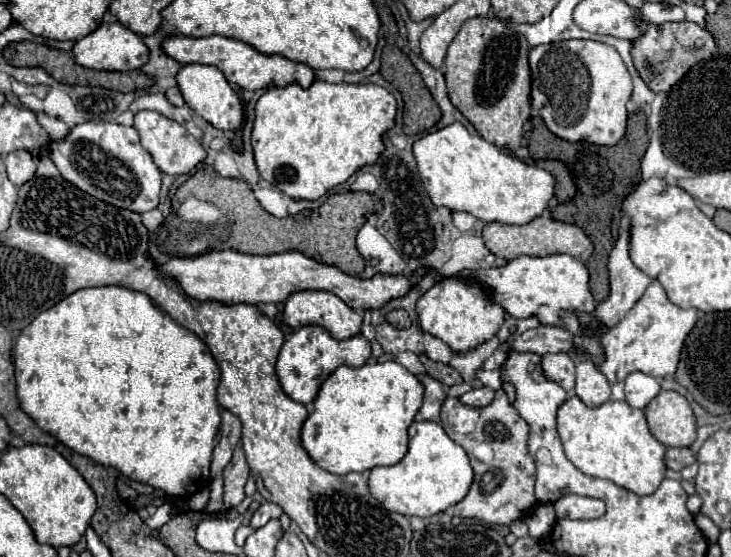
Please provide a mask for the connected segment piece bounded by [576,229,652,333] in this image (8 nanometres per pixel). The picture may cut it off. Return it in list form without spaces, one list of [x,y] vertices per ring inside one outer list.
[[[622,229],[620,231],[620,237],[618,237],[618,241],[616,241],[616,245],[614,245],[614,249],[612,249],[612,253],[610,253],[610,257],[608,257],[608,273],[610,273],[610,295],[608,295],[608,299],[606,301],[602,301],[602,303],[598,303],[596,305],[596,309],[594,311],[590,311],[590,313],[584,313],[584,311],[576,311],[576,315],[578,315],[578,321],[580,321],[580,325],[582,325],[582,329],[586,331],[586,333],[590,333],[590,329],[594,327],[594,325],[604,325],[604,327],[614,327],[632,307],[634,307],[634,303],[642,297],[642,293],[646,291],[646,287],[652,283],[652,279],[650,277],[646,277],[646,273],[642,273],[632,261],[630,261],[630,255],[628,255],[628,229]]]

